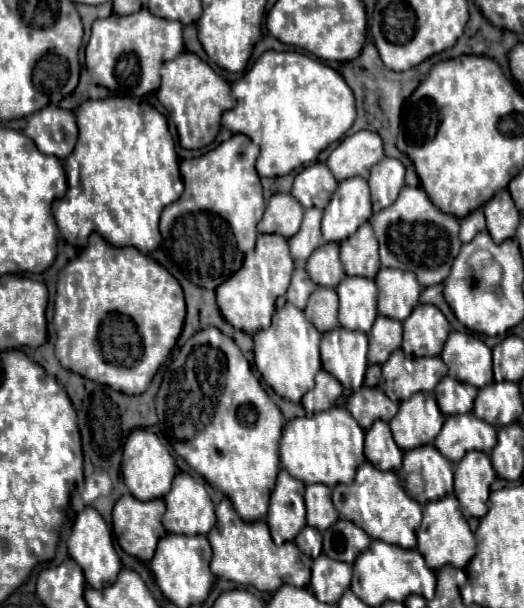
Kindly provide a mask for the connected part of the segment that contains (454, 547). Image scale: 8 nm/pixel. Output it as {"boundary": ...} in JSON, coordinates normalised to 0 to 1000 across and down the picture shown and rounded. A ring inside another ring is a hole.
{"boundary":[[[855,814],[847,821],[821,824],[809,831],[798,827],[798,831],[805,837],[809,854],[802,857],[802,867],[794,870],[794,900],[790,903],[805,910],[805,916],[813,919],[813,929],[821,936],[840,936],[847,929],[889,933],[893,923],[908,910],[908,890],[905,890],[905,880],[889,860],[885,847],[878,844],[874,821],[866,814]]]}

